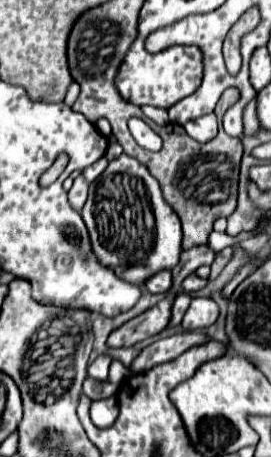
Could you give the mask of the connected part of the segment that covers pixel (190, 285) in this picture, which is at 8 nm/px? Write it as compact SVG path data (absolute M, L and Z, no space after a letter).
M195 273L193 275L189 275L185 281L183 281L183 289L185 291L199 291L199 289L203 289L203 287L207 287L207 279L201 279L201 277L197 277Z

